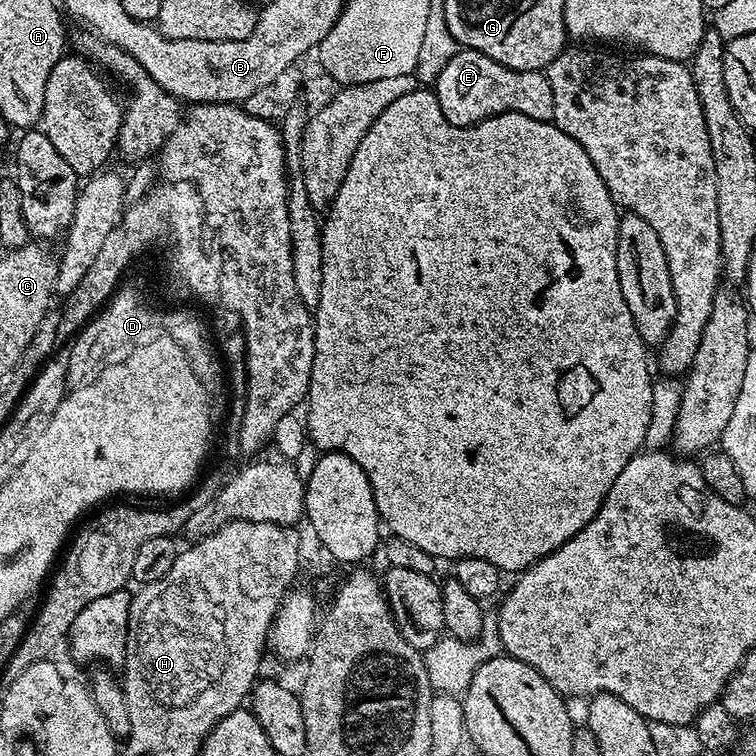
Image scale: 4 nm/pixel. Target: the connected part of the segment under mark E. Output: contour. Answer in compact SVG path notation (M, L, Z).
M464 48L446 63L434 83L434 91L438 98L438 106L442 106L442 114L446 114L446 122L459 128L471 128L478 121L488 116L497 116L503 112L526 114L526 118L551 121L554 114L554 90L550 90L550 82L544 72L530 70L514 70L510 66L502 66L494 62L494 58L486 58L486 54L475 52L473 48Z

